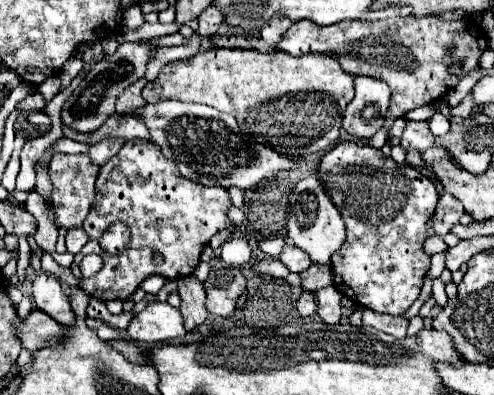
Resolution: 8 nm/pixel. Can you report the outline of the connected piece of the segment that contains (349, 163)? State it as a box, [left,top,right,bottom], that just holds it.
[317,142,437,314]

